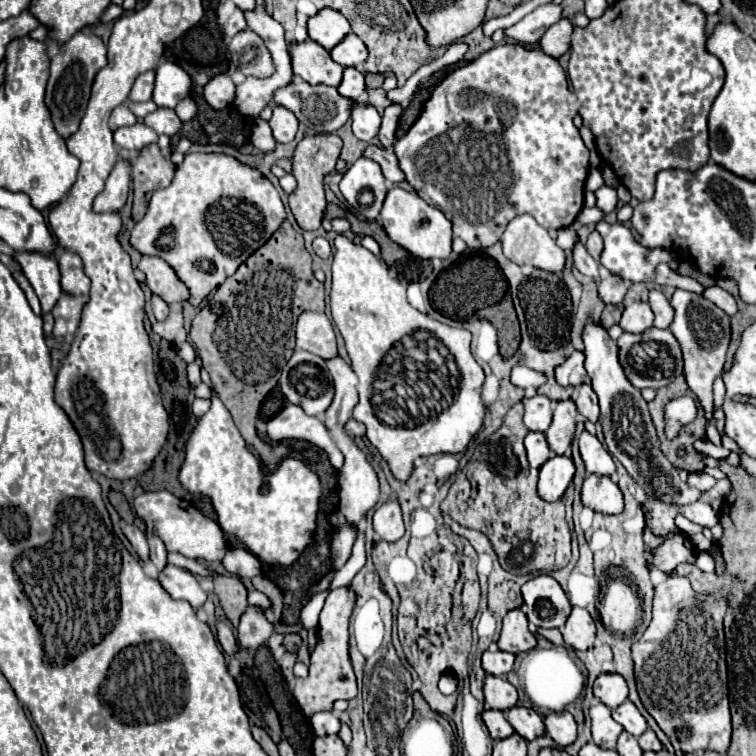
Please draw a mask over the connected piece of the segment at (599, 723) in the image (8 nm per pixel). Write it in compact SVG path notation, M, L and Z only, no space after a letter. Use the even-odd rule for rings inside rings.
M598 702L590 708L590 718L592 718L592 740L602 748L614 748L622 732L622 726L612 718L610 708Z

